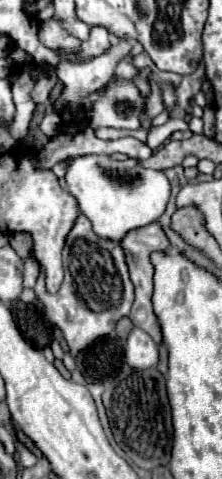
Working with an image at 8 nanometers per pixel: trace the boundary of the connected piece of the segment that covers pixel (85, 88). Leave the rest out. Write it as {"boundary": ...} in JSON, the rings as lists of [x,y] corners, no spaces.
{"boundary":[[[113,39],[107,51],[87,63],[59,63],[55,71],[65,89],[61,99],[57,99],[55,109],[65,117],[67,107],[75,107],[85,95],[103,89],[115,77],[119,61],[123,61],[131,53],[131,47],[131,39]]]}

